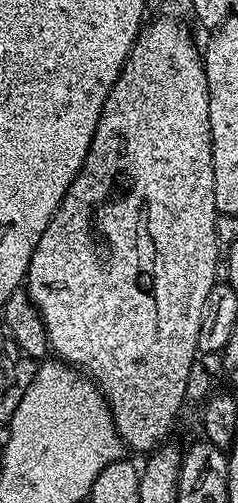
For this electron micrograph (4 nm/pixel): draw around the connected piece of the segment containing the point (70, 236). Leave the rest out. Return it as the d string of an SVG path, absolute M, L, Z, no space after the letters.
M159 18L156 24L148 23L146 27L140 31L139 36L135 40L135 45L131 47L131 53L127 55L127 60L123 63L121 74L117 78L117 82L109 90L109 94L105 98L105 106L101 110L101 118L97 122L97 130L91 139L91 145L87 151L85 162L79 171L79 177L76 178L69 186L69 190L65 194L65 198L61 202L61 206L53 214L53 218L49 222L49 226L45 226L45 230L41 234L41 238L37 242L37 246L33 250L33 258L27 267L27 279L25 281L25 291L31 297L32 302L39 307L39 313L43 319L43 325L47 331L47 343L50 351L54 353L58 359L82 370L86 375L90 376L99 386L103 397L107 399L107 405L111 411L111 417L115 423L115 429L119 432L124 445L128 449L131 448L135 452L150 453L152 450L160 447L168 439L167 436L171 432L171 427L175 424L175 419L179 416L179 411L183 408L183 399L187 396L187 383L191 380L191 371L197 368L197 353L199 352L199 331L201 330L201 318L203 317L203 307L205 306L205 298L209 298L209 290L216 284L214 271L217 262L221 258L221 247L219 245L217 230L215 229L215 220L217 211L214 204L214 170L213 170L213 150L211 149L211 134L209 124L209 86L206 80L206 70L201 59L200 49L195 49L193 41L187 37L187 32L182 28L182 23L176 22L171 18Z

